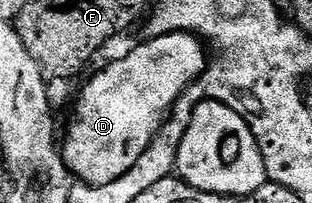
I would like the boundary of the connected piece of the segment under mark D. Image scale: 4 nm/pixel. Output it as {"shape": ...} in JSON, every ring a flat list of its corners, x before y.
{"shape":[[177,31,171,35,155,35,145,41,147,43,132,48,127,55,112,60,103,71,96,72,83,85,82,92,78,95,78,104,74,107,74,120,66,131,66,144,61,144,60,150,71,176,75,180,89,183,91,187,108,185,108,181,124,177,124,173,128,173,128,169,132,169,132,165,140,161,144,149,148,149,150,142,159,134,162,122,167,122,176,100,206,69,208,51,203,40,197,35]]}

